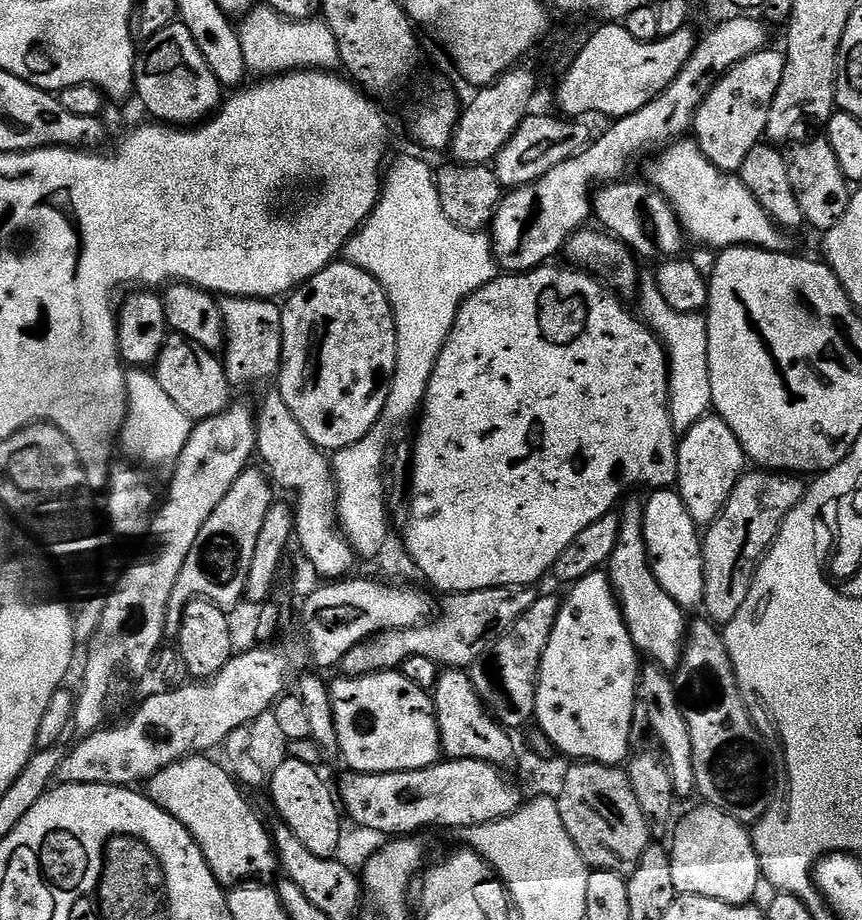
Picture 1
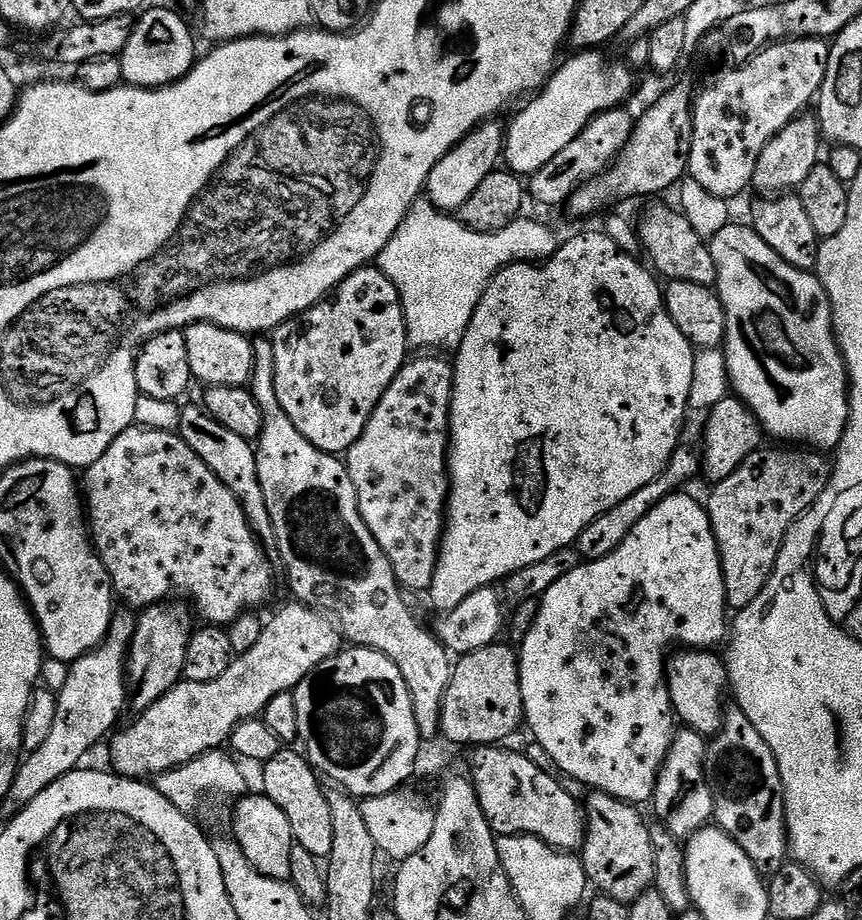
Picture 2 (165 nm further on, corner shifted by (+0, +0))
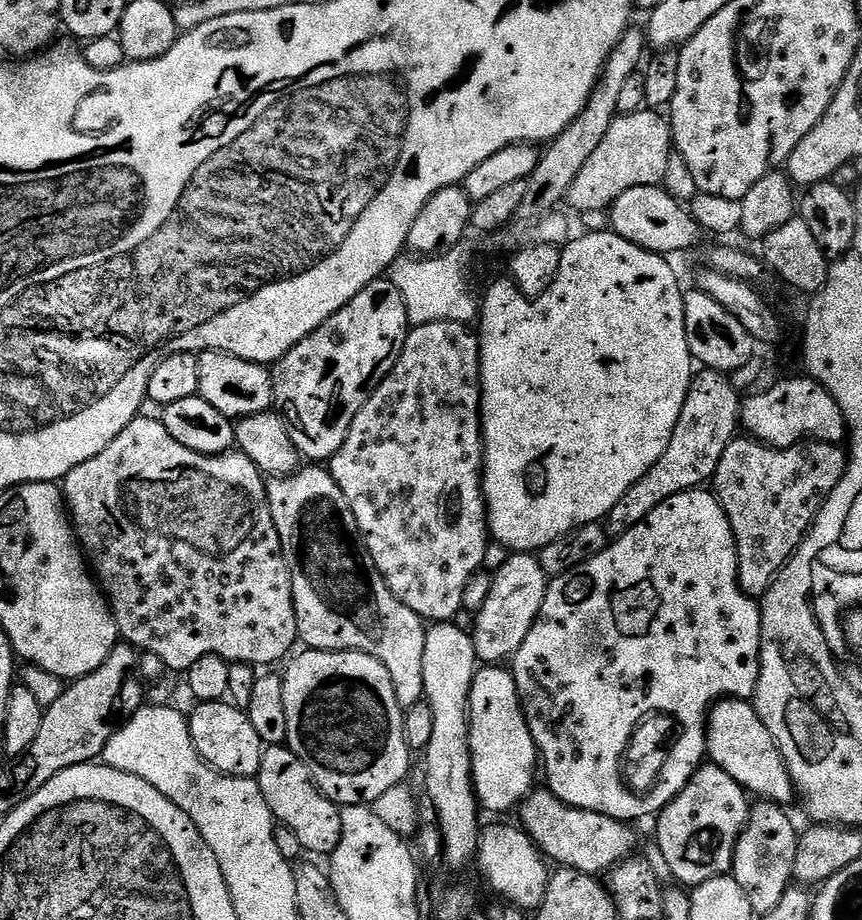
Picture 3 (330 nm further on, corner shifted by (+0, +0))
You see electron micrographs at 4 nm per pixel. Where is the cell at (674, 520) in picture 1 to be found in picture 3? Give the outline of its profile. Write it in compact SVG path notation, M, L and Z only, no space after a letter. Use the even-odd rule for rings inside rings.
M693 490L674 494L674 498L666 498L662 506L654 506L650 514L634 530L615 537L598 558L590 558L582 566L570 570L566 574L555 577L549 583L548 593L542 602L542 610L530 630L526 634L526 642L511 657L510 671L520 691L520 703L524 706L524 717L528 720L530 734L536 743L539 759L542 761L542 772L548 775L547 791L566 802L572 808L594 810L598 814L606 814L615 820L637 822L655 817L677 794L694 778L694 774L705 763L708 755L708 713L717 700L731 698L733 700L751 701L756 694L760 677L760 647L762 646L762 618L760 604L748 596L740 588L738 582L738 554L734 530L730 526L730 518L726 510L718 502L718 498L708 490ZM653 714L671 716L678 725L678 735L671 741L662 766L660 777L647 792L635 792L625 783L622 765L625 763L625 752L628 741L635 730L645 719Z

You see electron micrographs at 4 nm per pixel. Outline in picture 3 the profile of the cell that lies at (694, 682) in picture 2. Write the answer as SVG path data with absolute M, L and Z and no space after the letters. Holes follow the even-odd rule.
M725 698L712 705L712 711L708 713L707 759L726 770L726 774L741 784L745 792L761 801L788 806L792 796L794 800L797 795L786 762L770 730L766 730L766 722L758 718L755 703Z

